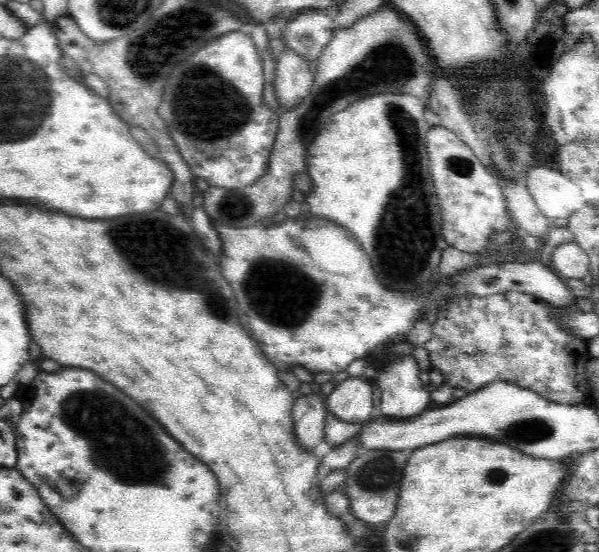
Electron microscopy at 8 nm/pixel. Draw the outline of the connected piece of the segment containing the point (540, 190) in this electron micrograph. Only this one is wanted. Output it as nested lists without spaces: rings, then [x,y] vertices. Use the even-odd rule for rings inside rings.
[[[539,165],[527,175],[529,193],[539,211],[555,223],[564,223],[579,207],[580,187],[549,165]]]

